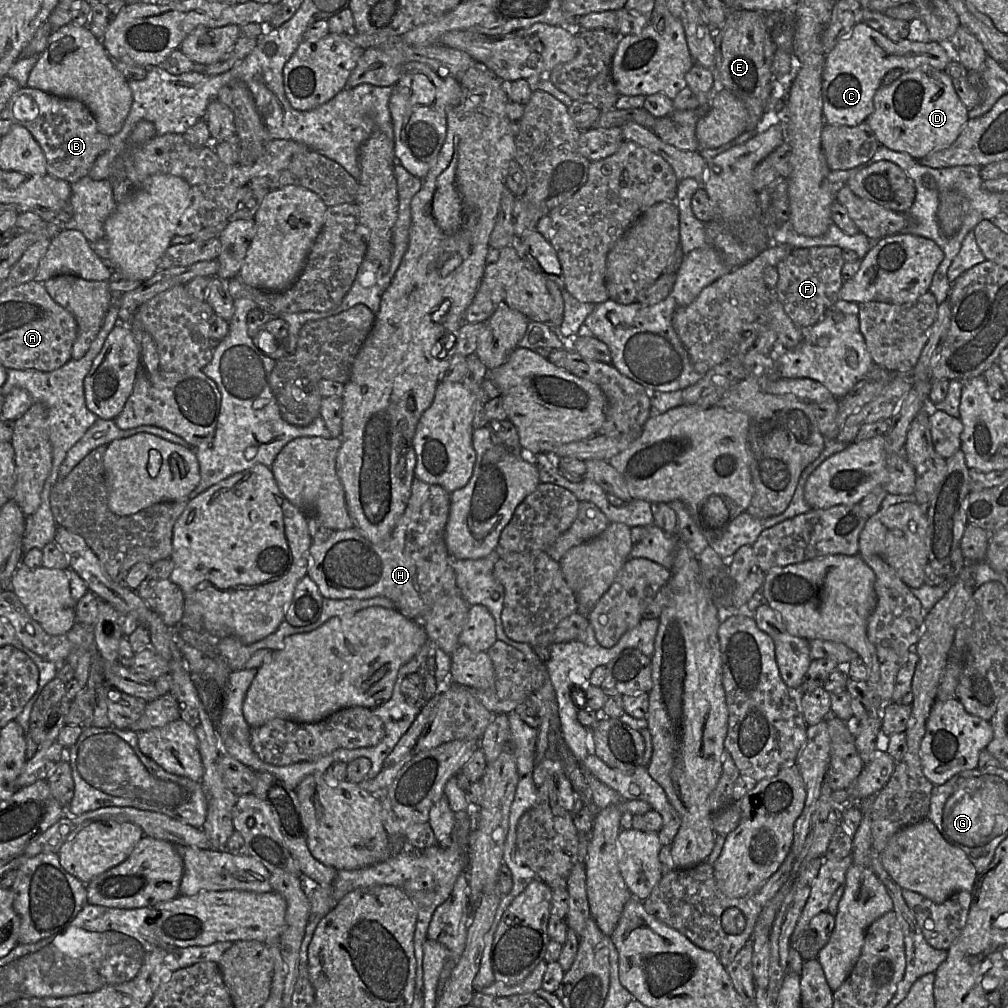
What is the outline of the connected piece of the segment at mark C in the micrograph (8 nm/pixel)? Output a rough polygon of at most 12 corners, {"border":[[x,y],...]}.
{"border":[[856,23],[825,57],[824,123],[854,127],[892,69],[944,71],[938,42]]}

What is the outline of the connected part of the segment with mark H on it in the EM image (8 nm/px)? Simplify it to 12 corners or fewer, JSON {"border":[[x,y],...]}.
{"border":[[415,477],[390,536],[309,548],[324,598],[389,598],[418,623],[458,594],[451,493]]}

